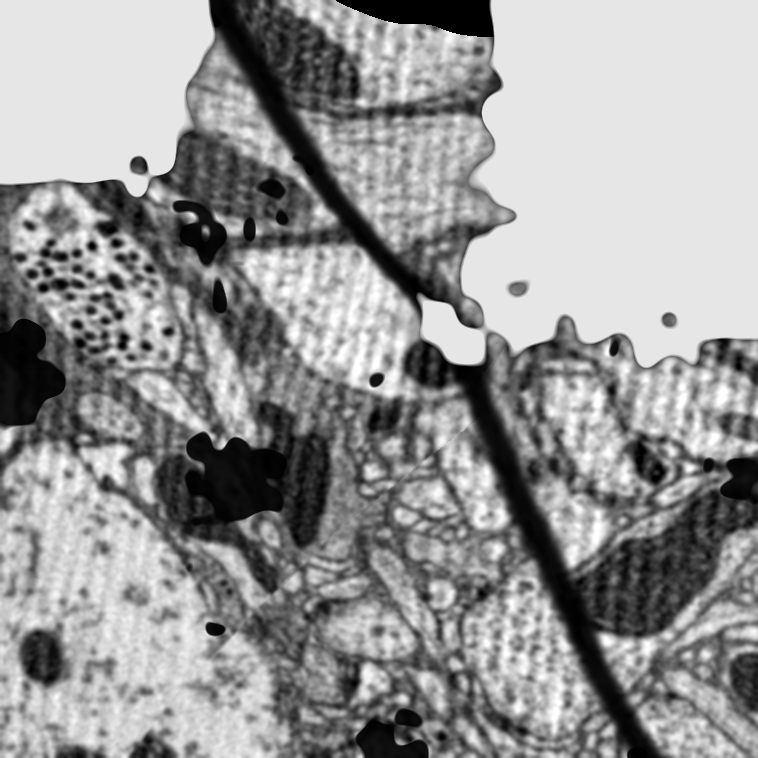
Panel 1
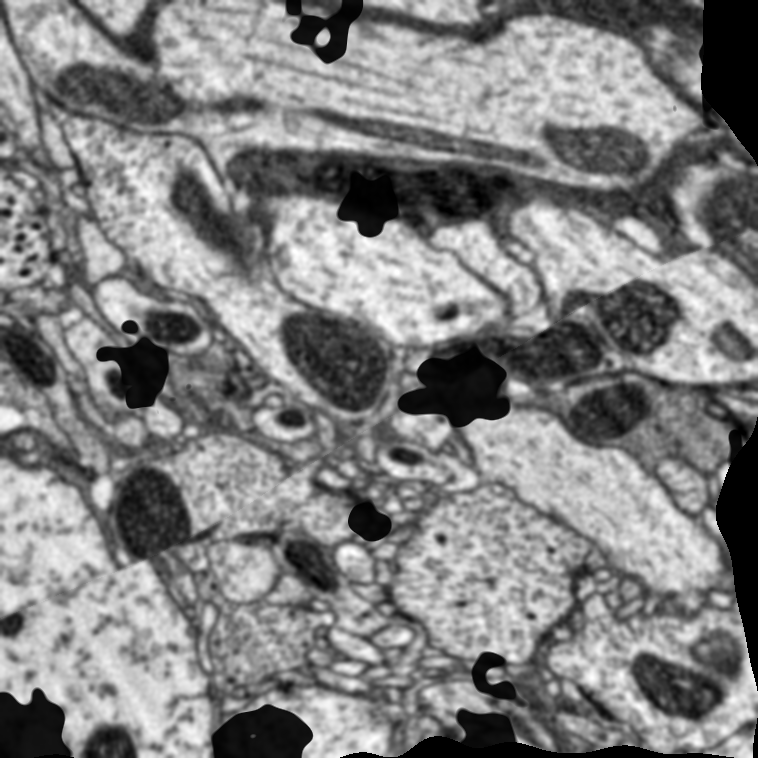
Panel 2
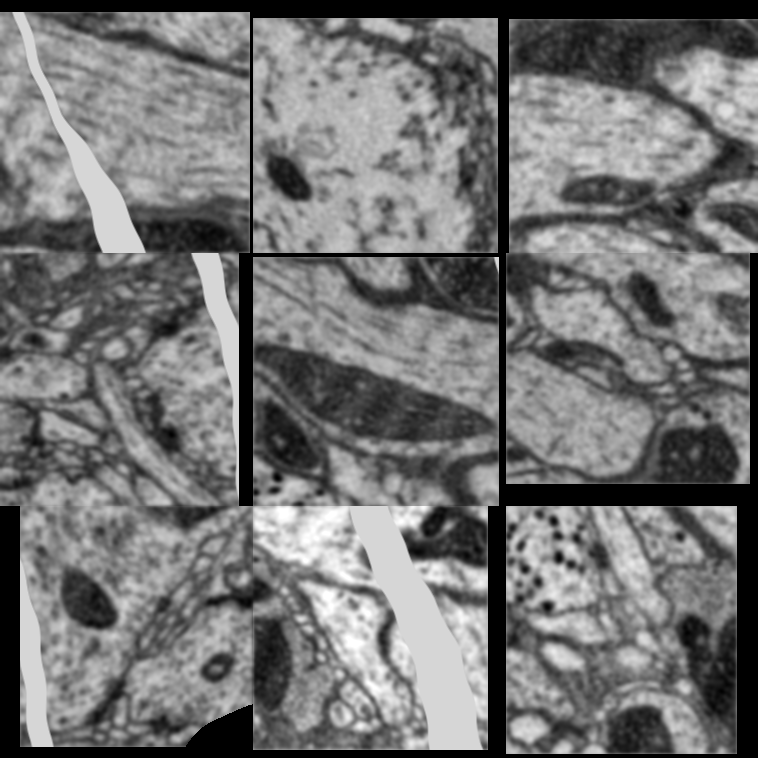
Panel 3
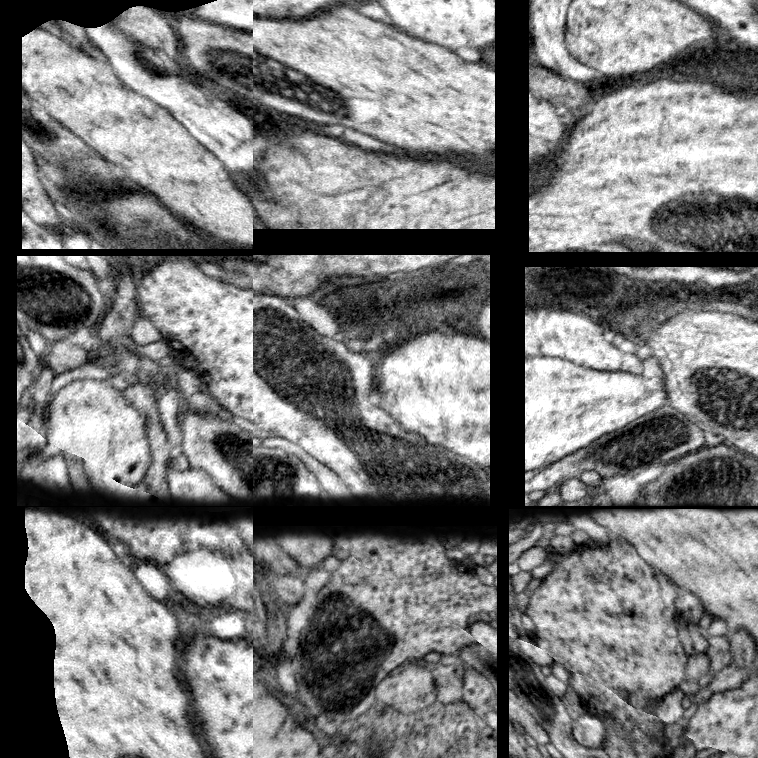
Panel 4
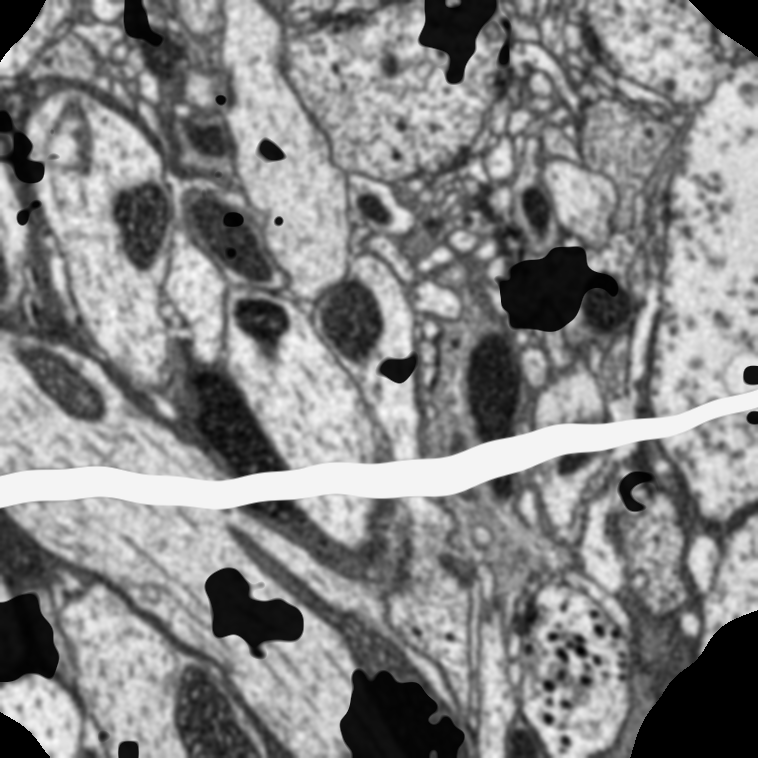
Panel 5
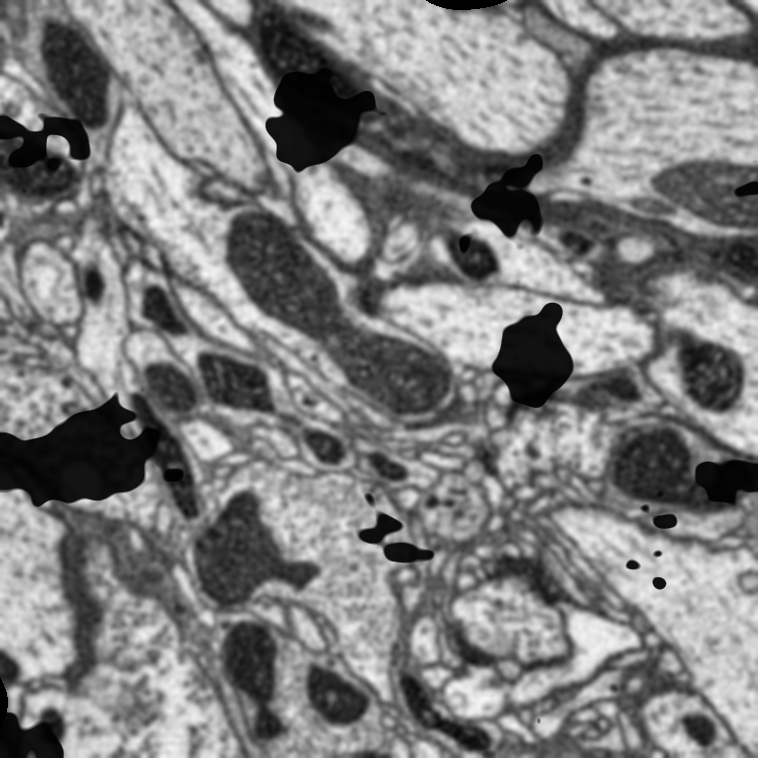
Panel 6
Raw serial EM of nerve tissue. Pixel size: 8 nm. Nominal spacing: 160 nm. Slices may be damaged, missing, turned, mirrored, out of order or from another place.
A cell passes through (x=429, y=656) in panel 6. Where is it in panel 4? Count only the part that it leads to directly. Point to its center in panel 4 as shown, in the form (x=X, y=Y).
(x=489, y=639)

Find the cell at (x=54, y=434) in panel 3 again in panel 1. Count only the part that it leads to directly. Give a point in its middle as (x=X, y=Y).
(x=374, y=683)

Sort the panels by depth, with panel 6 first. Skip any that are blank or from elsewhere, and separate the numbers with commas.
6, 4, 2, 5, 3, 1

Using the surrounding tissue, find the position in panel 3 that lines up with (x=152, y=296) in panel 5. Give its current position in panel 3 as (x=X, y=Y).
(x=610, y=271)

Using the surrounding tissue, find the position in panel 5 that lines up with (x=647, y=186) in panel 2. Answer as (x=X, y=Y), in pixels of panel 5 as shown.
(x=13, y=294)

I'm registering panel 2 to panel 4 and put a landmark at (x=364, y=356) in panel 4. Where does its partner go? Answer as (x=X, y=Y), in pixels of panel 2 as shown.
(x=276, y=225)

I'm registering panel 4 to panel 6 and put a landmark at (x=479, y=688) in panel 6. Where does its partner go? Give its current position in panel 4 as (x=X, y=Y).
(x=603, y=719)

